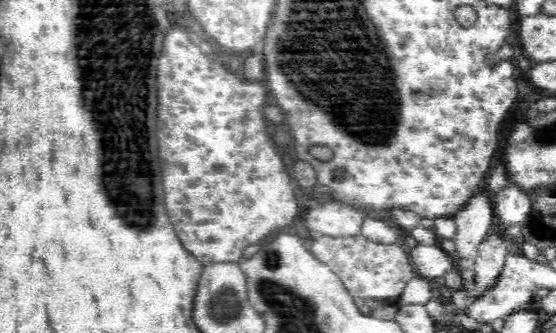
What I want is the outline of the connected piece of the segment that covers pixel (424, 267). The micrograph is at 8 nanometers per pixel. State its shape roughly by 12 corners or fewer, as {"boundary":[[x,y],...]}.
{"boundary":[[418,244],[409,262],[422,279],[459,266],[441,247]]}

